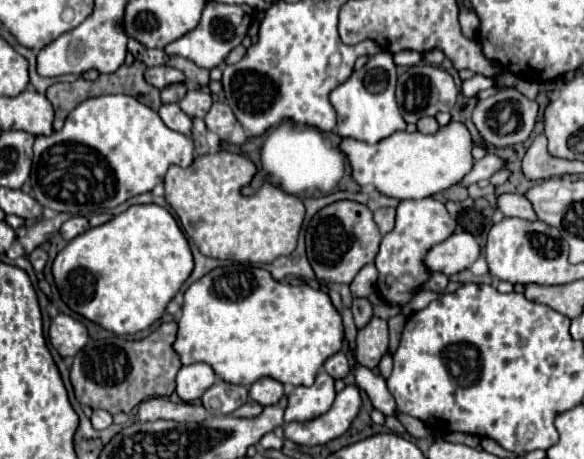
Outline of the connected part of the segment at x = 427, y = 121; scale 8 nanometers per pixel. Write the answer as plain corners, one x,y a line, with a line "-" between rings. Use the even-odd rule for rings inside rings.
424,116
424,118
420,118
420,120
416,122
416,128
418,128
420,132
424,132
424,134
432,134
432,132
436,132
440,126
438,126
438,122
436,122
434,118

